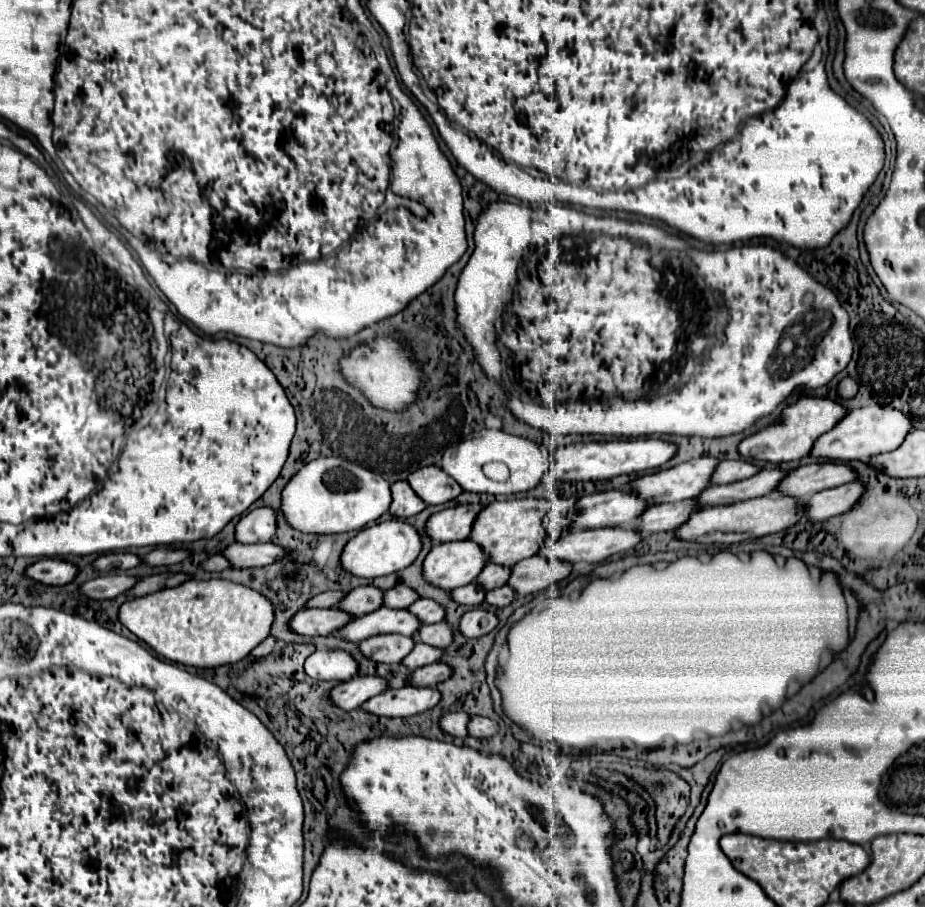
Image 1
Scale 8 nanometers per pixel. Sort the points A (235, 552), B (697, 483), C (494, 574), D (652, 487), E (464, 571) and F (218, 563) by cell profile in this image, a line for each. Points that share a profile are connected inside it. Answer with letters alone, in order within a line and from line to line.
A
B D
C
E
F

